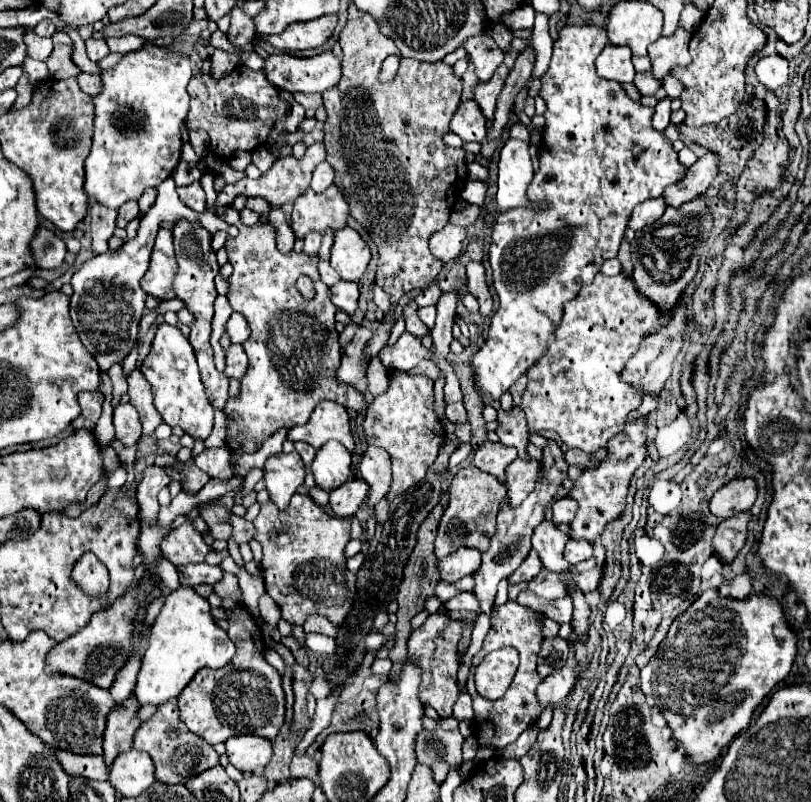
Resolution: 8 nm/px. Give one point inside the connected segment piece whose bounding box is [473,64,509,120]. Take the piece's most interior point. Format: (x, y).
(486, 93)

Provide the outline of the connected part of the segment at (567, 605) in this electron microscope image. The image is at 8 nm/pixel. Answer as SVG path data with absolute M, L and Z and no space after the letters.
M523 590L517 598L517 602L521 606L527 606L527 608L533 608L533 610L539 610L543 614L547 614L551 620L563 624L563 622L569 622L571 620L571 614L573 614L573 604L571 604L571 598L565 596L559 598L559 600L547 600L547 598L541 598L541 596L535 596L533 592L529 590Z

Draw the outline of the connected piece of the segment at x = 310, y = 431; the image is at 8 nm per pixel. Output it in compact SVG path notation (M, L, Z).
M319 402L313 410L311 420L305 426L295 426L289 430L287 438L297 442L307 442L313 448L321 448L329 440L341 442L349 452L355 450L355 440L351 434L351 418L345 406L337 402Z

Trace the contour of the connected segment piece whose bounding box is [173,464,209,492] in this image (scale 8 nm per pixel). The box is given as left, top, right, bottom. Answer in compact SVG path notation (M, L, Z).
M191 464L191 466L173 466L173 468L183 472L183 476L185 476L183 478L183 482L185 482L183 488L189 490L189 492L197 492L197 488L205 486L207 480L209 480L209 476L205 472L201 472L195 464Z

